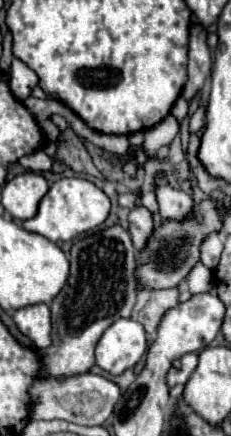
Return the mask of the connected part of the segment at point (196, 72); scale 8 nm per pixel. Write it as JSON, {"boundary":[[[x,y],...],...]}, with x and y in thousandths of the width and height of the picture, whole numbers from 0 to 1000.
{"boundary":[[[835,55],[818,64],[818,147],[810,147],[810,188],[784,211],[801,229],[827,229],[853,206],[879,202],[887,183],[913,165],[913,124],[896,106],[896,69],[870,55]]]}

